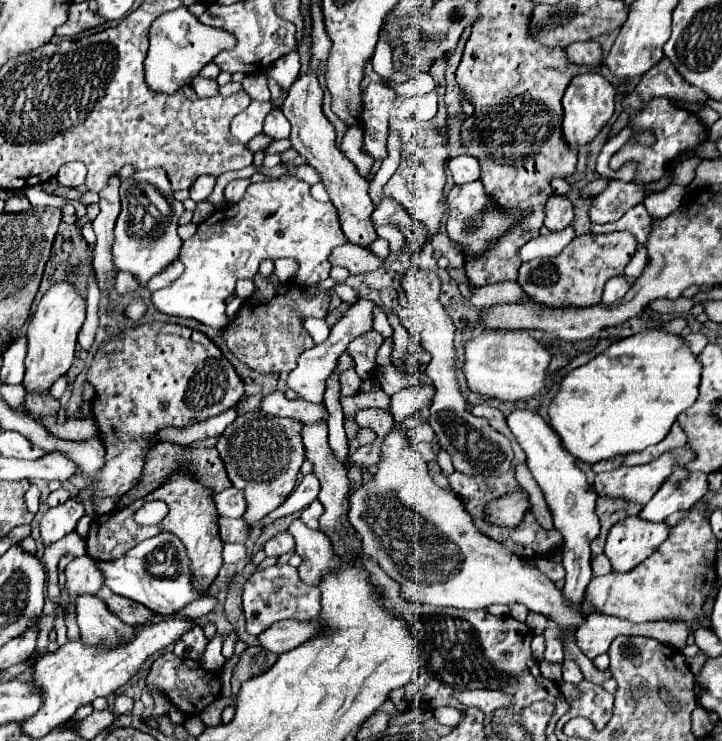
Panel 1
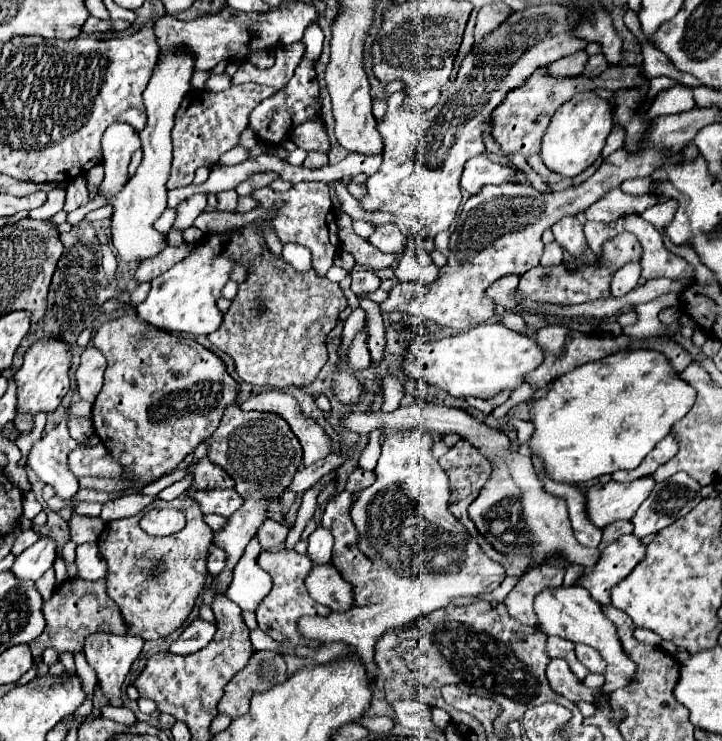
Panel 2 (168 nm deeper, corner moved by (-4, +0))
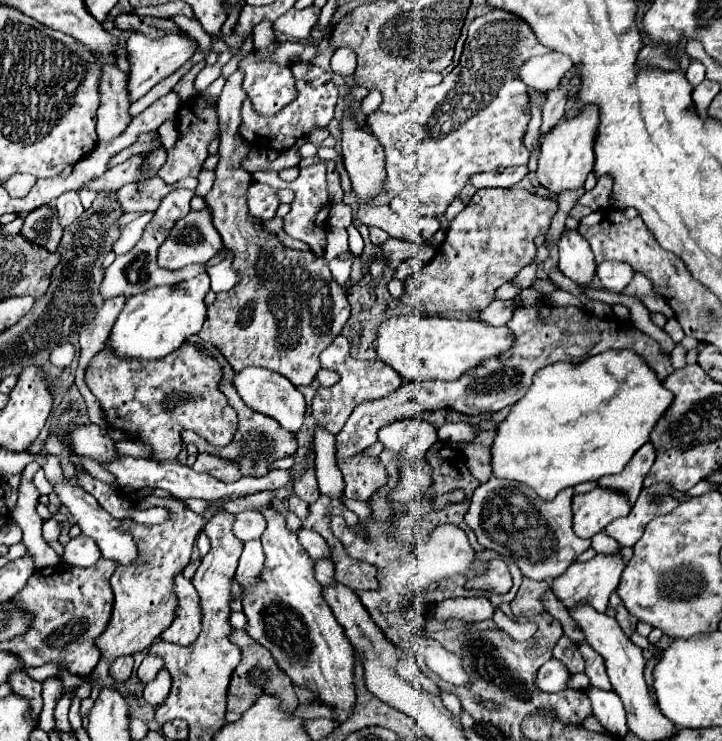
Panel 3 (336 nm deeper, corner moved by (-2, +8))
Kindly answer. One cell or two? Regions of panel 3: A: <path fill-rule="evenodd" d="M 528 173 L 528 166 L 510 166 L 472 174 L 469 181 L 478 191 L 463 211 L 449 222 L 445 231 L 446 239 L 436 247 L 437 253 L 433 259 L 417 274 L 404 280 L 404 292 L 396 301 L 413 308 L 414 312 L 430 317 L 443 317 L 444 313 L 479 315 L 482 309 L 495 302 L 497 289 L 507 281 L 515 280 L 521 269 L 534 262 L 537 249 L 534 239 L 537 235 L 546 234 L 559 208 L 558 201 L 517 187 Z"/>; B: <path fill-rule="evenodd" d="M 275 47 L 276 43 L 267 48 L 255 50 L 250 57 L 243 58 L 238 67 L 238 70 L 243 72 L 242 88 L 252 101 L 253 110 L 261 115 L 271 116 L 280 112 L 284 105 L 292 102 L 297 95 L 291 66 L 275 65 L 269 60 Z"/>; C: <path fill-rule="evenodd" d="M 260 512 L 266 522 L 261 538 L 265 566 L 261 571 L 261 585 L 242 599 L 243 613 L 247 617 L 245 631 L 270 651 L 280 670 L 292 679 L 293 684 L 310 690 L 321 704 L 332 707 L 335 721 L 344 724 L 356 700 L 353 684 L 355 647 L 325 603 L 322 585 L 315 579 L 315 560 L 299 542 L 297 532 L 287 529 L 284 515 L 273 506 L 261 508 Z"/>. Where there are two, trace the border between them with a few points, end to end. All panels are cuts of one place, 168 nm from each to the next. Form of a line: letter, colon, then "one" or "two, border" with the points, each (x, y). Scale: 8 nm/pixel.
A: two, border (516, 186), (491, 186), (478, 190)
B: one
C: one

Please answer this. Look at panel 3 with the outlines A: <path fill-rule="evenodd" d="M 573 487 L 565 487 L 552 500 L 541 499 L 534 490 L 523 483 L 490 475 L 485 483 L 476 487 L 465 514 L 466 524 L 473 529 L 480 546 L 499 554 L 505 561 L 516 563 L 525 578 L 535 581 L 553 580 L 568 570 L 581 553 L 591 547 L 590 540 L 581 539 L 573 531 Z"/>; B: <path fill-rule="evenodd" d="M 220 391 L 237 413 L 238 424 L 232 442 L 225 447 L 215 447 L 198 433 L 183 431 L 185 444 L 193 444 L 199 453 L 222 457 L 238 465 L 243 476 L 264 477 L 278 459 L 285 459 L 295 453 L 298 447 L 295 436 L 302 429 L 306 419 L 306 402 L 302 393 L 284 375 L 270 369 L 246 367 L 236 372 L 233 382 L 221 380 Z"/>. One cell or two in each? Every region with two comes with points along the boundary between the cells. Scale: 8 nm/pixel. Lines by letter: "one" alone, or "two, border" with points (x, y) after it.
A: one
B: two, border (233, 382), (232, 385), (239, 397), (246, 404), (271, 416), (295, 435)

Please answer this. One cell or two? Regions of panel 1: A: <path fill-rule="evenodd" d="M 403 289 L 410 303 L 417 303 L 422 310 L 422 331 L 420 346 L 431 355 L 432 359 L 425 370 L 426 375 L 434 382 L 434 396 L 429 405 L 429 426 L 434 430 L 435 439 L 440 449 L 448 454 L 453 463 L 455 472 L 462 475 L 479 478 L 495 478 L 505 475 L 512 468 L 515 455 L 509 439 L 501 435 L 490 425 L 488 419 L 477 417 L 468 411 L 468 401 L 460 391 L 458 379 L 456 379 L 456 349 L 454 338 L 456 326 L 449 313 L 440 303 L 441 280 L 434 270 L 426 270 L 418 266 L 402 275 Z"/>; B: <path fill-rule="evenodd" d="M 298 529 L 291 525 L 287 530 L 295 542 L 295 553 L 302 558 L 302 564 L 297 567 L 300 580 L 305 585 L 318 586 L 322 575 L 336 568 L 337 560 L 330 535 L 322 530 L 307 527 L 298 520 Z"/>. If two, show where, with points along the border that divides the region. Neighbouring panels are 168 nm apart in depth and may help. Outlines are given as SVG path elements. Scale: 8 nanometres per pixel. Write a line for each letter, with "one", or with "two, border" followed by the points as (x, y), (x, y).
A: one
B: one

